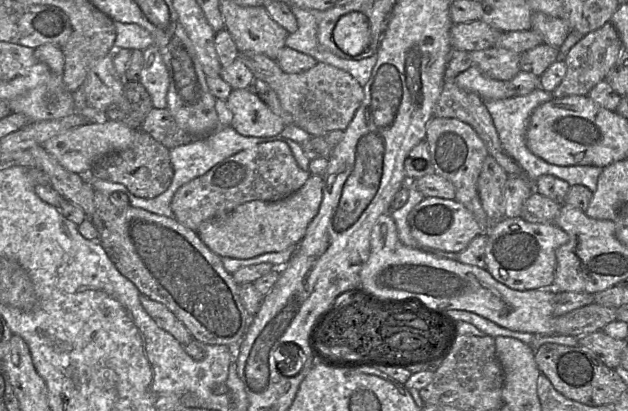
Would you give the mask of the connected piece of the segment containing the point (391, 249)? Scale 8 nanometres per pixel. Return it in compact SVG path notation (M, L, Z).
M391 212L381 215L373 226L370 255L360 272L359 290L382 301L416 302L427 313L449 310L476 313L499 326L518 332L555 335L552 328L556 290L551 288L518 291L495 280L487 269L458 260L438 257L421 247L404 245L398 236Z

